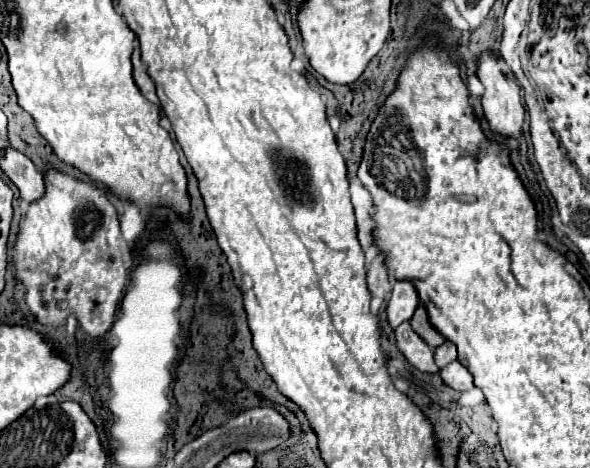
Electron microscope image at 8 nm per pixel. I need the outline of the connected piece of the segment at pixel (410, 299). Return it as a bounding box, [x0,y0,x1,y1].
[387,281,419,327]

